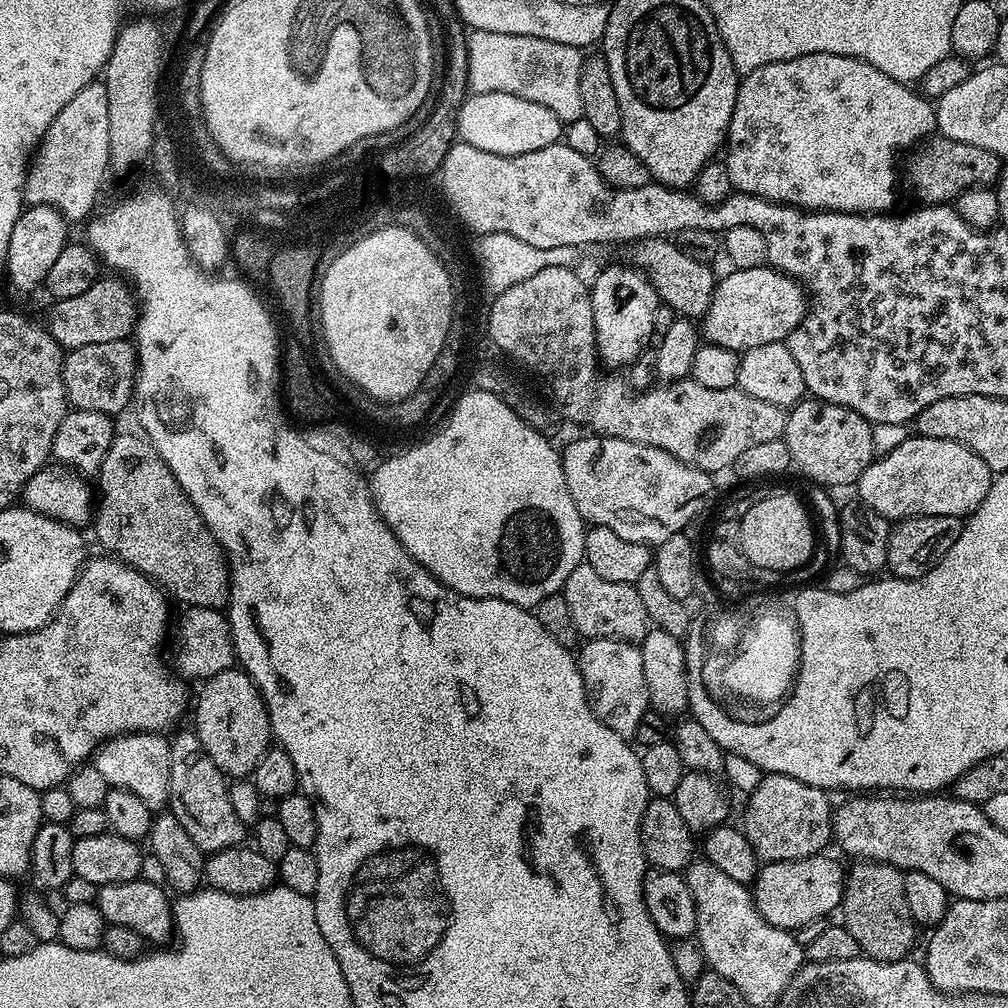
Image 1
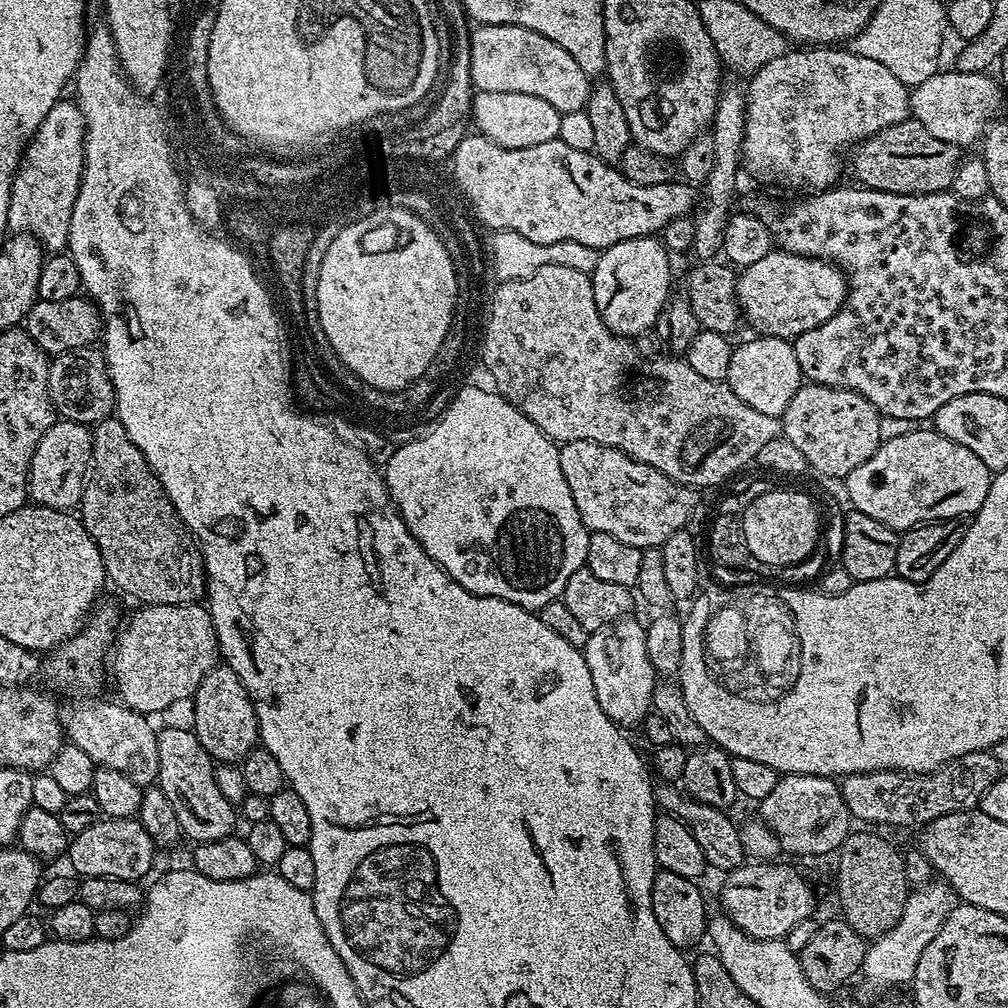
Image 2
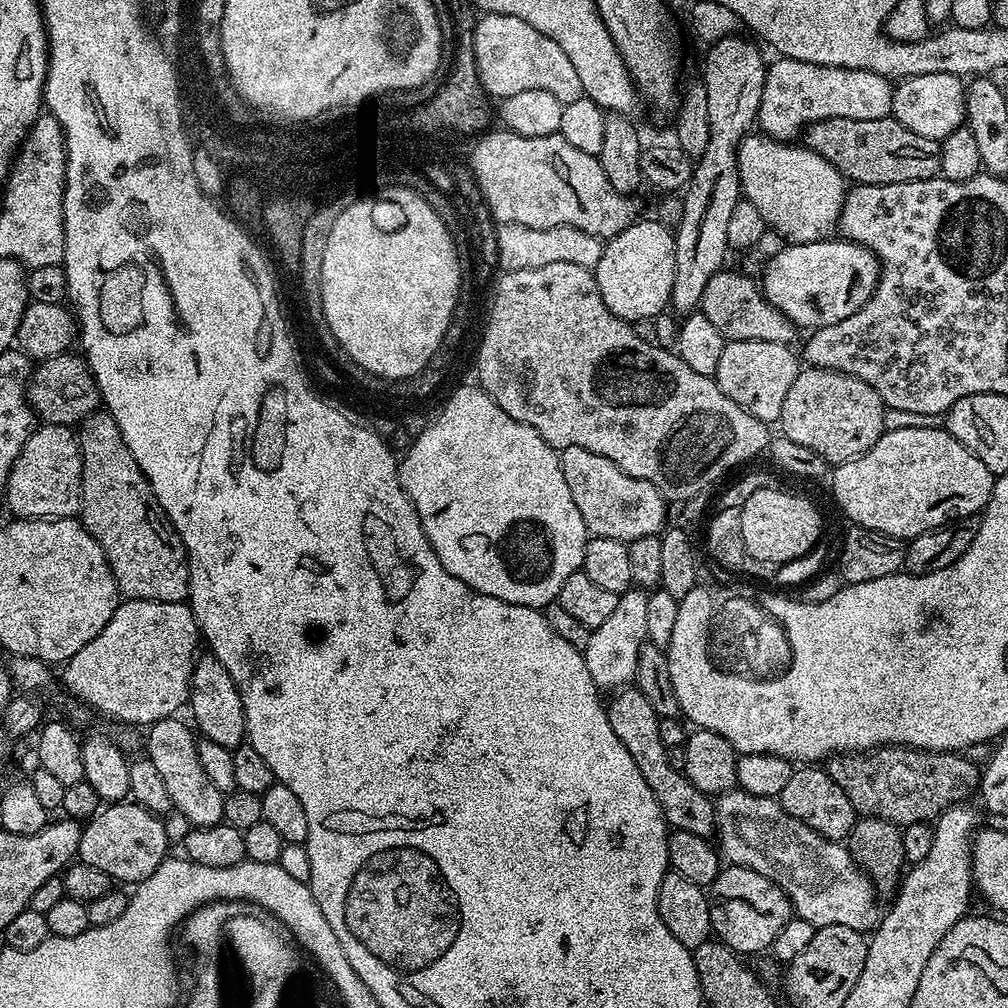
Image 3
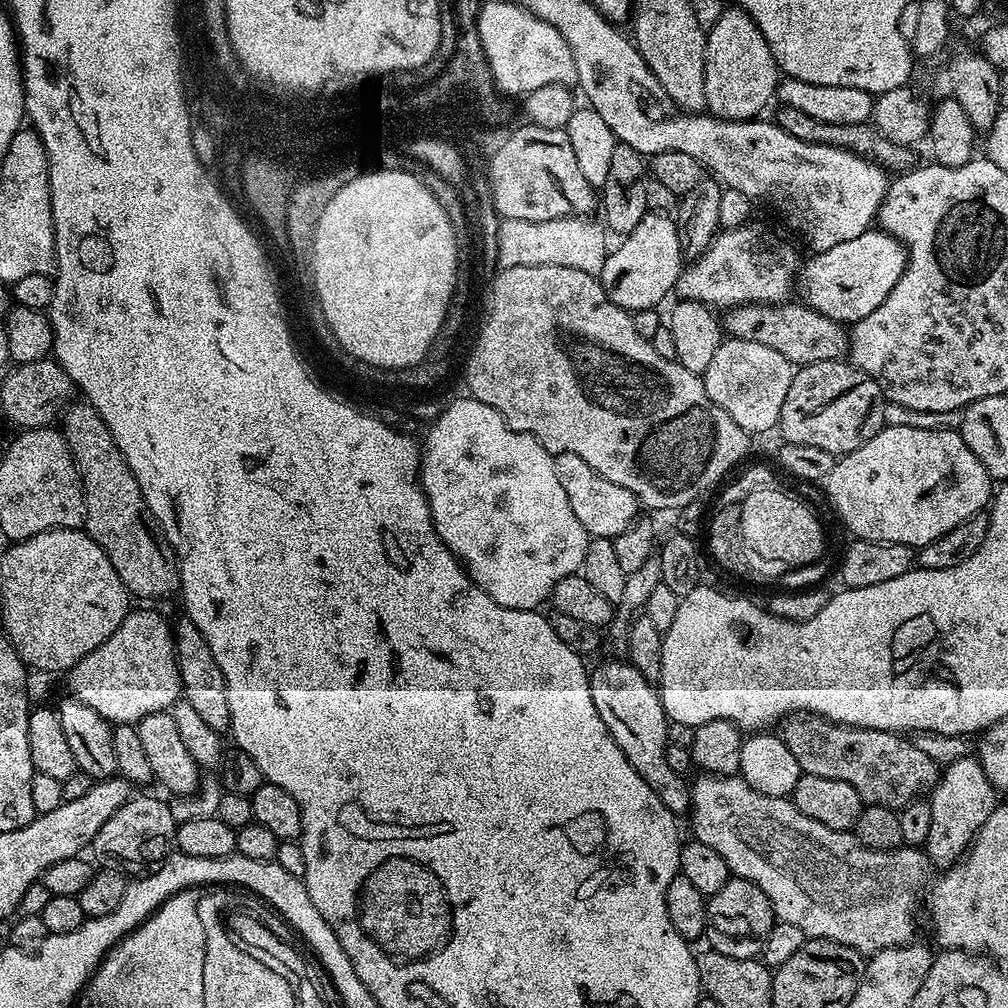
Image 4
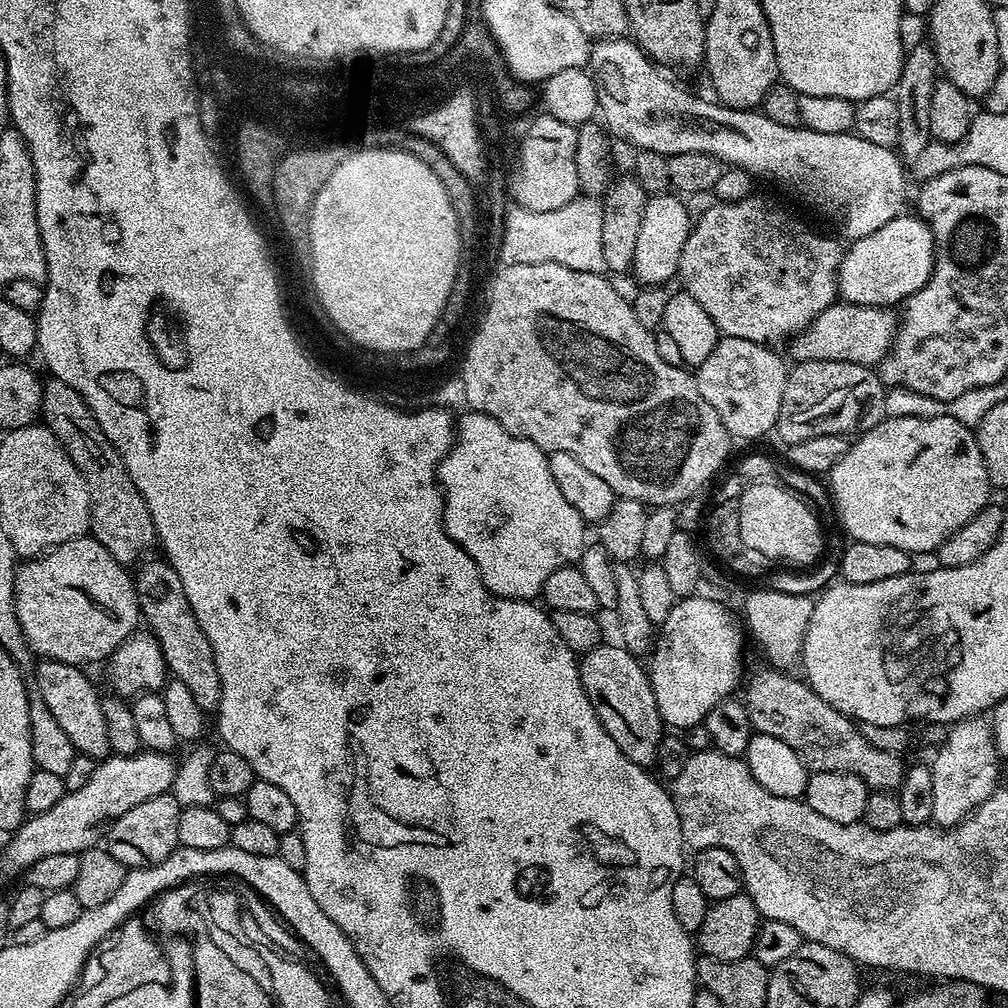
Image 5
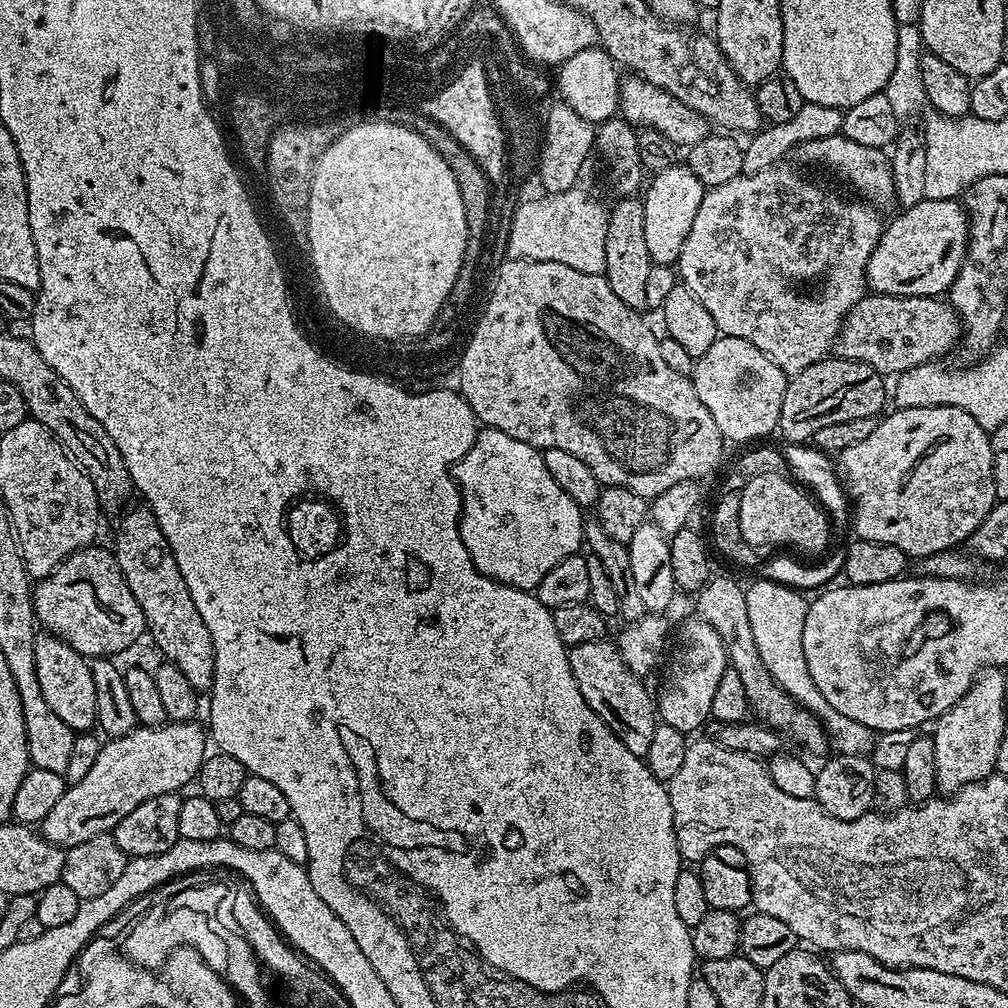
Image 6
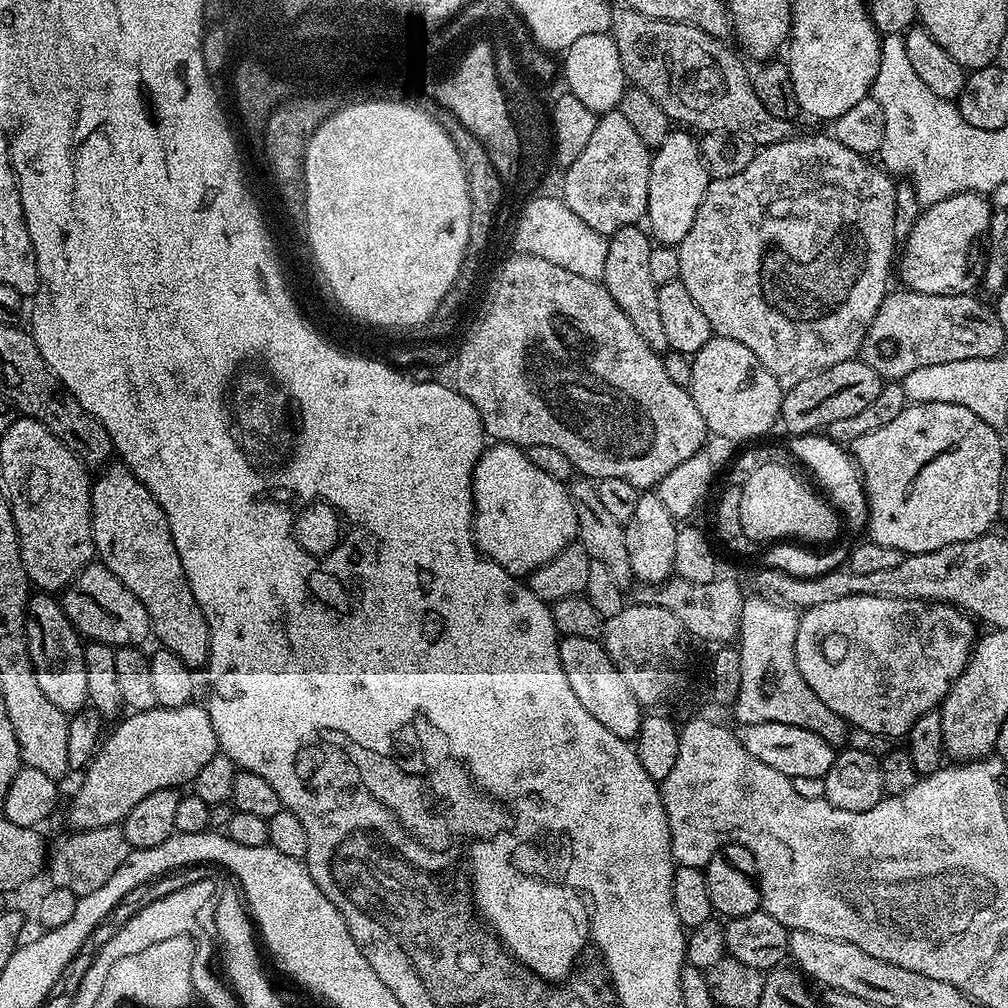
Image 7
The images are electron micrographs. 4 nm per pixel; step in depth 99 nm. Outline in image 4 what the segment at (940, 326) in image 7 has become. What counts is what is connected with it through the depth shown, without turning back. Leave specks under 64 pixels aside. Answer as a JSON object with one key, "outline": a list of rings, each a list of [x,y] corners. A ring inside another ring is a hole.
{"outline":[[[792,303],[737,304],[735,308],[729,308],[723,313],[722,324],[731,339],[762,342],[762,346],[770,346],[770,350],[778,350],[778,354],[782,354],[782,358],[786,358],[794,366],[839,360],[848,356],[848,332],[841,321],[831,320],[826,314],[808,307],[807,303]]]}

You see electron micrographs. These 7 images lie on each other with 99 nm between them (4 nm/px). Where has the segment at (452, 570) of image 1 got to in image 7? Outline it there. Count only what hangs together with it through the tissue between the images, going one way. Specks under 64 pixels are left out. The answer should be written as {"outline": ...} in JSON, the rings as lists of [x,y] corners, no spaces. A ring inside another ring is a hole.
{"outline":[[[492,442],[485,447],[472,471],[472,506],[476,548],[511,576],[527,577],[577,539],[575,503],[565,481],[538,470],[519,444]]]}

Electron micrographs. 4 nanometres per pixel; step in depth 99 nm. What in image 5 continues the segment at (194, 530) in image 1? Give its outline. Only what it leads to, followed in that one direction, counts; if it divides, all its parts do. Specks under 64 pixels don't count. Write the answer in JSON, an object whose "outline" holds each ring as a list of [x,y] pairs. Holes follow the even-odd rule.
{"outline":[[[55,378],[49,381],[44,384],[42,420],[60,439],[66,454],[86,478],[90,494],[91,535],[95,536],[98,542],[102,542],[106,550],[110,550],[110,554],[119,564],[139,565],[139,560],[158,544],[150,510],[138,486],[134,486],[118,450],[110,442],[110,438],[106,438],[88,403],[74,389],[66,386],[66,382]]]}

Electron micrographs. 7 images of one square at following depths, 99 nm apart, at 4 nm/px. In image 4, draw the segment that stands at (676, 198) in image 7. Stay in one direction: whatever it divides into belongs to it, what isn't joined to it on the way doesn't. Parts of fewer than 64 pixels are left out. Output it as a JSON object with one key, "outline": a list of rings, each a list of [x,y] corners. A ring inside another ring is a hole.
{"outline":[[[649,210],[642,218],[642,222],[638,222],[638,226],[634,226],[634,230],[630,230],[627,236],[619,241],[620,245],[613,247],[609,251],[606,258],[606,266],[602,266],[599,274],[599,281],[604,285],[606,294],[618,306],[627,308],[629,312],[636,313],[644,308],[656,308],[667,298],[675,289],[678,278],[682,271],[682,249],[680,247],[680,239],[678,238],[678,230],[676,229],[676,221],[671,215],[662,212],[653,212]]]}

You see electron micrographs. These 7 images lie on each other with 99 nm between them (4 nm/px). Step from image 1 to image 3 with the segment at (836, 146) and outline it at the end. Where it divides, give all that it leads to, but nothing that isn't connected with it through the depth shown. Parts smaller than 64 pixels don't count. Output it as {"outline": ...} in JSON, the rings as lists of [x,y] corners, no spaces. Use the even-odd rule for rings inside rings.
{"outline":[[[776,58],[767,69],[756,124],[763,135],[771,136],[773,140],[795,141],[805,126],[822,118],[841,116],[873,120],[891,113],[894,84],[882,74],[874,74],[865,68],[818,66],[787,58]]]}

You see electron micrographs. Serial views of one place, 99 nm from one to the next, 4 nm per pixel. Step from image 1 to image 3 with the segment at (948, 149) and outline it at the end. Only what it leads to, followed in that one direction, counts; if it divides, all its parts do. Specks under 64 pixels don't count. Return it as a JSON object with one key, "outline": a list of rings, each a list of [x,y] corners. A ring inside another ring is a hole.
{"outline":[[[891,115],[873,120],[831,116],[815,120],[802,132],[803,147],[826,158],[844,175],[845,181],[858,184],[893,184],[930,180],[940,176],[940,141],[922,138],[906,130]]]}

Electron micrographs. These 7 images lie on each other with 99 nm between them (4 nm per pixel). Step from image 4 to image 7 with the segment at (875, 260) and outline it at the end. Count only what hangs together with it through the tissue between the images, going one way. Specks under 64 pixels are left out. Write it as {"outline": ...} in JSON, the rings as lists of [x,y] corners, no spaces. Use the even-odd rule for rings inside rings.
{"outline":[[[963,192],[954,194],[937,204],[927,205],[914,222],[914,230],[910,230],[906,243],[903,245],[904,257],[899,257],[898,272],[904,279],[903,287],[909,292],[922,294],[942,294],[943,296],[962,296],[973,291],[972,287],[981,283],[986,259],[986,237],[992,205],[981,193]]]}

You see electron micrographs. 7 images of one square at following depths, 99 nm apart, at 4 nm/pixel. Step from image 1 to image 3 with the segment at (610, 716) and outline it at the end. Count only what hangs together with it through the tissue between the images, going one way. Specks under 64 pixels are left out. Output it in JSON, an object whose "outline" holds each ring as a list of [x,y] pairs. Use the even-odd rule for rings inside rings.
{"outline":[[[635,586],[619,593],[618,606],[614,606],[610,618],[606,618],[602,626],[591,629],[590,642],[582,651],[586,670],[590,670],[590,678],[594,678],[597,689],[623,690],[635,681],[640,645],[648,640],[646,630],[648,597],[649,593],[645,589]]]}

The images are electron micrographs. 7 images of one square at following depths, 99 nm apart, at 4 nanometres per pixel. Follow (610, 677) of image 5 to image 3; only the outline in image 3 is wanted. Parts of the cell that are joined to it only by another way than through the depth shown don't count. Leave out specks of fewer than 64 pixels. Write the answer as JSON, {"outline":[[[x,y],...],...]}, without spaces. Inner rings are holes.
{"outline":[[[632,686],[617,691],[613,696],[616,697],[612,701],[609,699],[606,704],[610,726],[614,726],[614,734],[618,734],[618,742],[622,742],[622,746],[630,750],[630,758],[634,758],[634,766],[638,766],[638,770],[642,770],[642,778],[646,778],[646,786],[654,790],[654,798],[658,798],[658,806],[669,829],[693,832],[705,838],[711,837],[716,830],[715,803],[702,790],[698,790],[698,786],[694,786],[694,782],[690,782],[690,778],[686,778],[681,769],[670,766],[668,747],[662,742],[660,733],[661,717],[656,715],[654,706],[650,706],[648,699]]]}

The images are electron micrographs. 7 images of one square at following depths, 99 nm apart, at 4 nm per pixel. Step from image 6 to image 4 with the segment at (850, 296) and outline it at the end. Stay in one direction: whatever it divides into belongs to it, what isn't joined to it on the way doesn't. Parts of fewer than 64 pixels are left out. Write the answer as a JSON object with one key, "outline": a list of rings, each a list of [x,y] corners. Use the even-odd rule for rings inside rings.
{"outline":[[[749,222],[716,233],[710,246],[681,271],[674,289],[682,300],[701,300],[716,310],[737,304],[779,304],[787,301],[792,283],[798,280],[796,252],[776,232],[764,224]]]}

